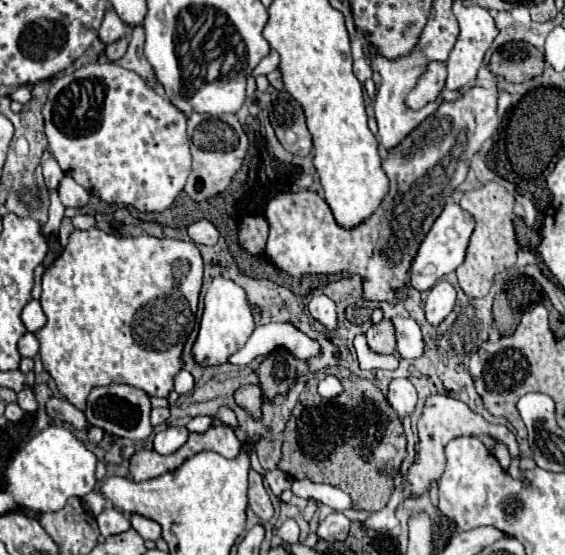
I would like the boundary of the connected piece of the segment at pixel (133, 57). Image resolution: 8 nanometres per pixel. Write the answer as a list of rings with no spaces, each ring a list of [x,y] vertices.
[[[135,26],[131,32],[131,40],[129,40],[129,48],[125,52],[125,56],[117,62],[119,66],[127,68],[127,70],[135,70],[141,78],[147,80],[149,86],[153,86],[155,76],[153,76],[153,68],[147,62],[145,54],[143,54],[143,44],[145,44],[145,30],[143,26]]]

